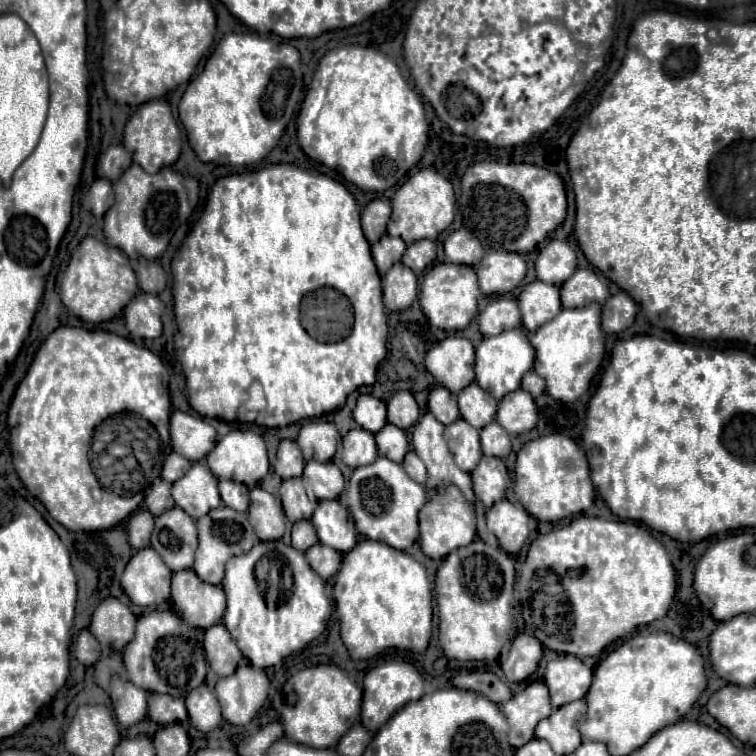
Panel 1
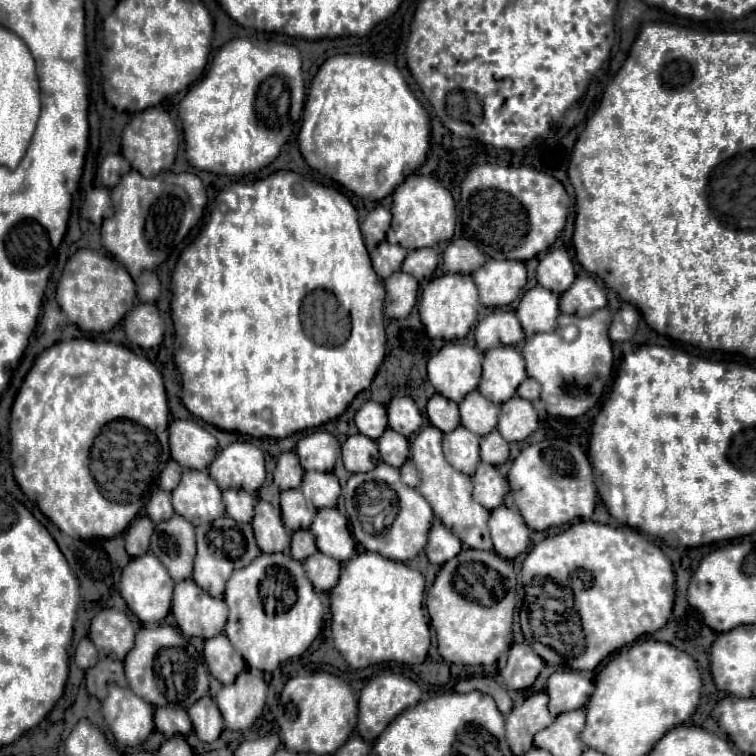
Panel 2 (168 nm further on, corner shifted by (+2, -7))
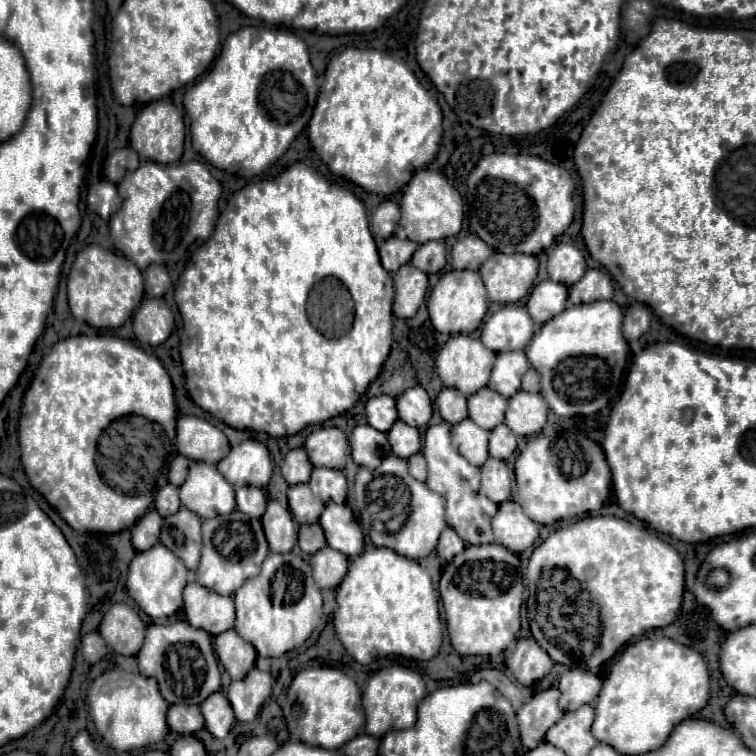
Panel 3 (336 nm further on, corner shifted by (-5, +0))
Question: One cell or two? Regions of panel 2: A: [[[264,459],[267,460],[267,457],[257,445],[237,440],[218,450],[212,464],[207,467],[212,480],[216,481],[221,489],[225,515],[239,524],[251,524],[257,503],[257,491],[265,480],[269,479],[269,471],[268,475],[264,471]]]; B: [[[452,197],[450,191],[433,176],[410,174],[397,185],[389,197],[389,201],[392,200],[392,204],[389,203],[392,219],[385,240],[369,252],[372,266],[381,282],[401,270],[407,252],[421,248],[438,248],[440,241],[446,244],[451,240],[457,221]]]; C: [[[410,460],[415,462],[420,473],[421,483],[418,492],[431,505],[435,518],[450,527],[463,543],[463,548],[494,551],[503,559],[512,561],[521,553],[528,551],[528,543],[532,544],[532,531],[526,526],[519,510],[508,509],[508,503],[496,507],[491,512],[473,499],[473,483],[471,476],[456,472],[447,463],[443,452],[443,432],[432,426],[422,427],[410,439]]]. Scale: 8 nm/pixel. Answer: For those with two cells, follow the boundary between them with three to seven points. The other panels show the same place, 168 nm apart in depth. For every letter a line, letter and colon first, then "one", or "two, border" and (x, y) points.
A: two, border (221, 490), (230, 487), (243, 488), (255, 495)
B: two, border (385, 240), (387, 239), (390, 242), (399, 244), (407, 251)
C: two, border (491, 512), (487, 520), (487, 526), (493, 550)

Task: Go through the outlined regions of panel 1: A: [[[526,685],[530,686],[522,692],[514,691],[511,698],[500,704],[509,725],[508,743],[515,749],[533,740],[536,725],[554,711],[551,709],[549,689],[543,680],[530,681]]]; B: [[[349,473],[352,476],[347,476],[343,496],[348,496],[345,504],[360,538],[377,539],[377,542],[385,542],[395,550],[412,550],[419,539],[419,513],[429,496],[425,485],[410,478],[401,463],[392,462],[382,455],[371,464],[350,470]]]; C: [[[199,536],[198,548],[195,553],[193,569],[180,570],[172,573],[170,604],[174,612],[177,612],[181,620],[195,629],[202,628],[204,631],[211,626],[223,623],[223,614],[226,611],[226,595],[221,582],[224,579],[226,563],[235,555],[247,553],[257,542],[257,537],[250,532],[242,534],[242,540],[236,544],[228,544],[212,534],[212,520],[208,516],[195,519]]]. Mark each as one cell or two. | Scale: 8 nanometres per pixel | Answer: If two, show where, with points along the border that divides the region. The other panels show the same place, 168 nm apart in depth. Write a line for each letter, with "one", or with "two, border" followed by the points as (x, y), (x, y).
A: one
B: one
C: two, border (193, 569), (202, 580), (220, 585)

